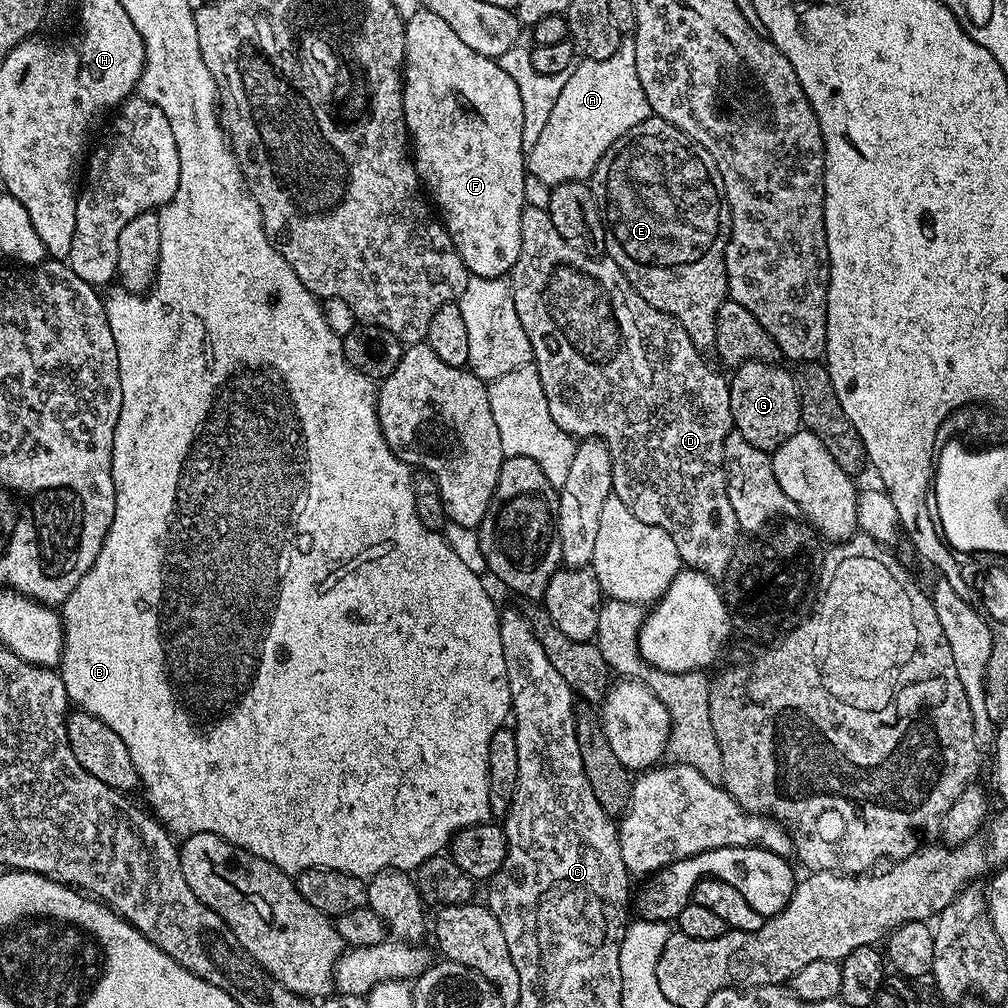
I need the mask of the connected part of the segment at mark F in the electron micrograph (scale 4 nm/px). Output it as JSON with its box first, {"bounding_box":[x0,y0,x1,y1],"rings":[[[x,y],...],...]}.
{"bounding_box":[402,8,526,278],"rings":[[[420,8],[412,16],[407,17],[404,26],[402,75],[404,77],[404,121],[410,137],[410,155],[416,165],[416,173],[420,175],[421,185],[426,189],[431,203],[438,209],[444,227],[448,229],[456,253],[460,255],[462,262],[473,276],[481,276],[482,278],[507,277],[518,262],[518,254],[522,254],[522,214],[526,207],[524,202],[526,155],[522,150],[523,110],[521,95],[518,92],[518,87],[514,84],[514,79],[502,70],[493,57],[483,56],[470,50],[470,46],[466,46],[466,42],[462,42],[462,38],[458,38],[458,34],[454,34],[454,30],[450,30],[450,25],[442,22],[442,18],[438,18],[438,14],[434,14],[428,8]]]}

